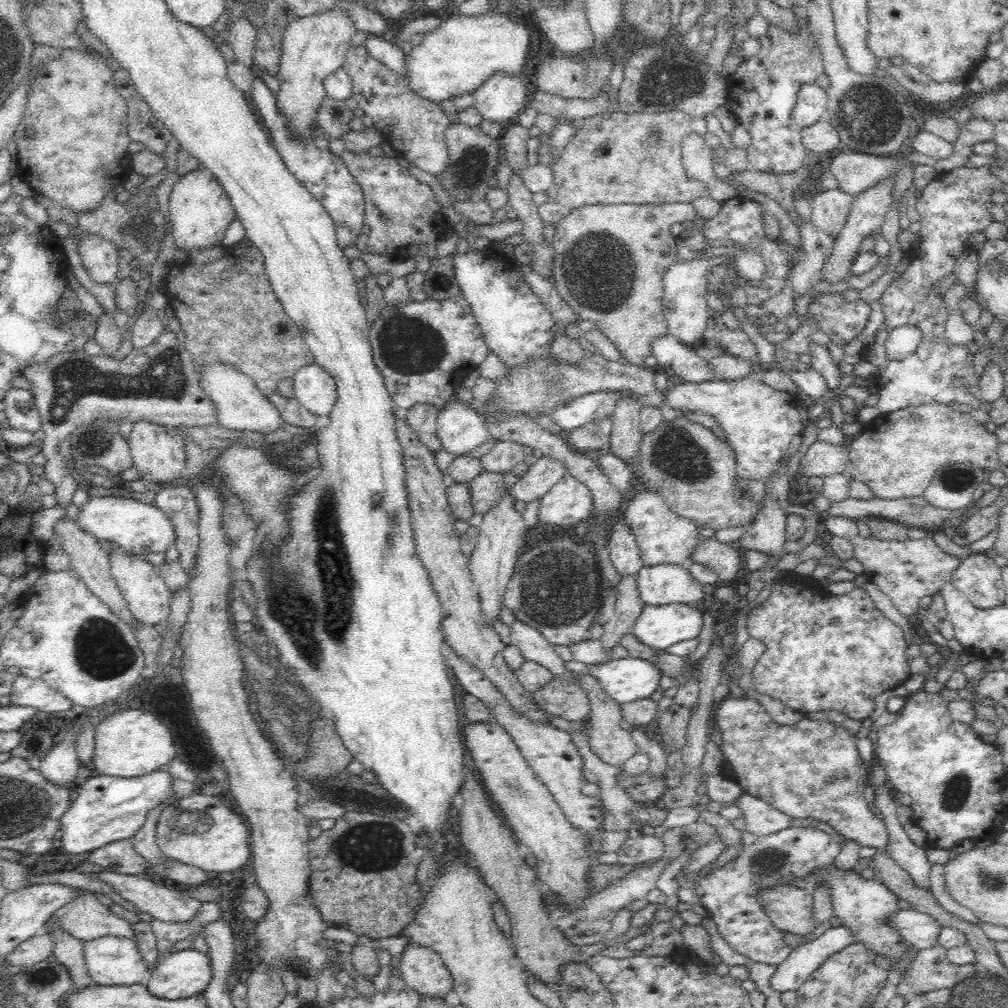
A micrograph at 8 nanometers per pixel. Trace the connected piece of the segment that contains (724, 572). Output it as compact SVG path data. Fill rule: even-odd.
M714 536L701 540L690 554L689 561L712 569L720 581L734 579L738 570L745 567L744 558L740 557L736 544L718 541Z

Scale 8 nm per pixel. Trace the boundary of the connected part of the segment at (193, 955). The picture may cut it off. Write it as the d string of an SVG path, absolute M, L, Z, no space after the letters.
M187 949L164 956L145 984L150 994L174 1000L202 995L210 982L212 969L207 953Z

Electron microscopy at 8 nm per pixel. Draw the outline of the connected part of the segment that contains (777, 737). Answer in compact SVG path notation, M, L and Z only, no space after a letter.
M728 696L715 704L712 723L722 737L720 750L724 761L721 777L738 784L744 792L767 802L792 820L814 818L816 822L830 825L846 841L860 846L882 850L888 845L888 831L883 820L876 818L876 812L864 799L864 788L869 781L870 770L866 769L865 762L859 756L858 738L846 728L826 720L808 720L807 717L793 726L780 726L759 702L748 697L740 699L734 696Z

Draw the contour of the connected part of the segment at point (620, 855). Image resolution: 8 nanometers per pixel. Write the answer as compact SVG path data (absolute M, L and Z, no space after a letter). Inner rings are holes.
M640 836L627 838L617 852L617 860L622 864L639 866L662 857L665 848L663 839L656 836Z

